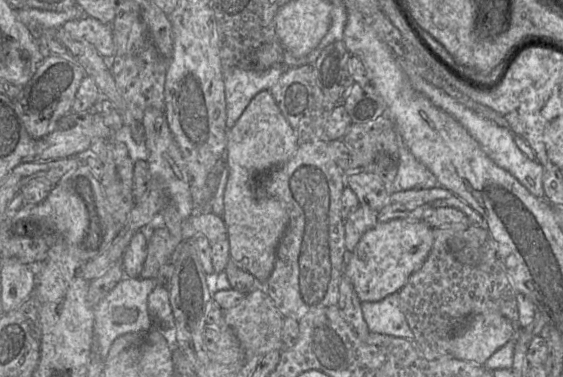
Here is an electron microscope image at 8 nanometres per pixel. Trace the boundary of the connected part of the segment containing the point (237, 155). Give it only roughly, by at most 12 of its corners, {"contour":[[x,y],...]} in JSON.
{"contour":[[268,91],[228,130],[230,259],[258,285],[289,217],[254,181],[299,141]]}

